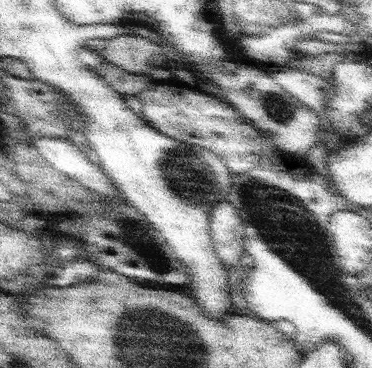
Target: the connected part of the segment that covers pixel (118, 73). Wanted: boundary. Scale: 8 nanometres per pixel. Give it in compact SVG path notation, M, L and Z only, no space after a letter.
M108 61L91 67L91 69L103 76L104 81L123 96L137 95L154 84L149 74L134 74Z

